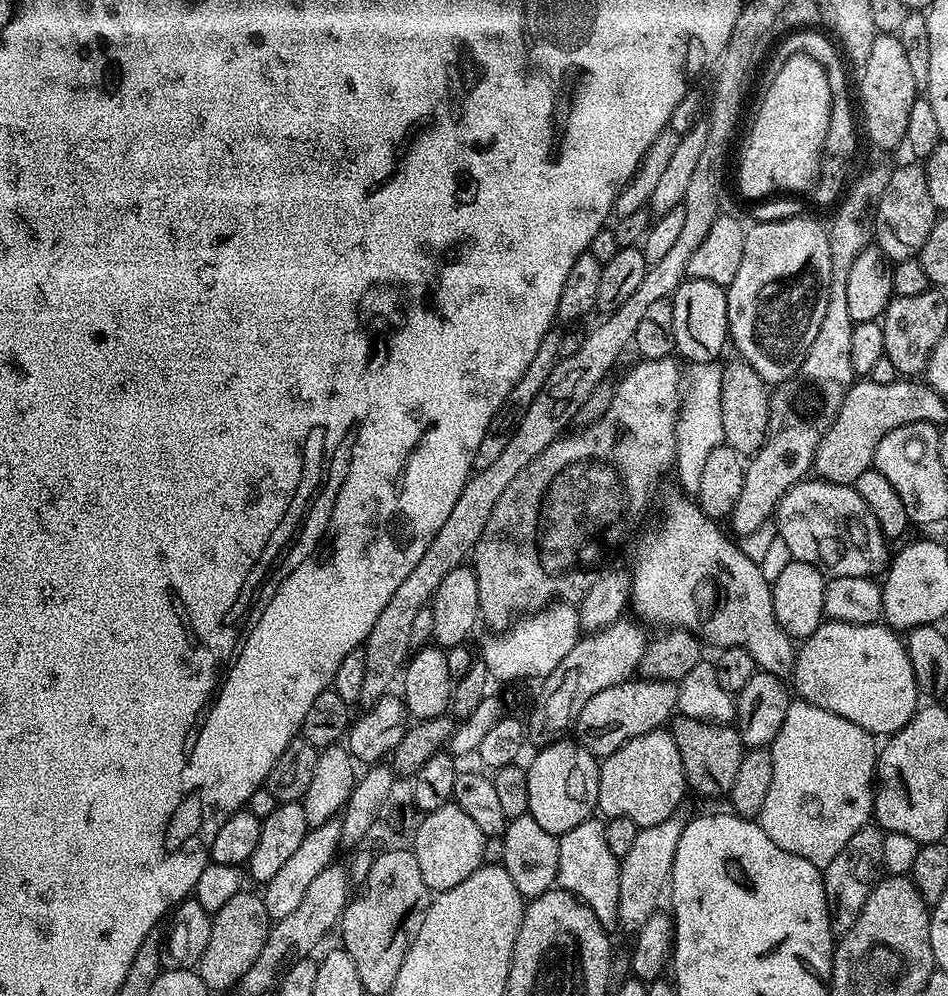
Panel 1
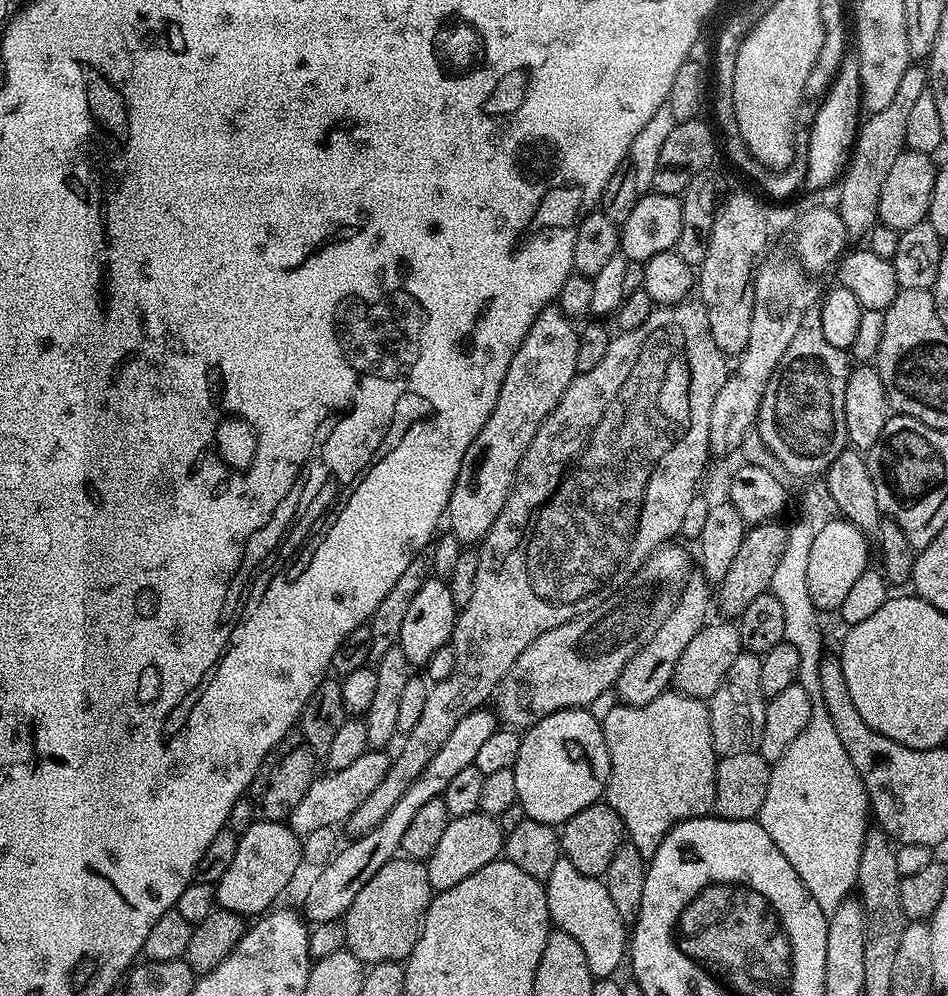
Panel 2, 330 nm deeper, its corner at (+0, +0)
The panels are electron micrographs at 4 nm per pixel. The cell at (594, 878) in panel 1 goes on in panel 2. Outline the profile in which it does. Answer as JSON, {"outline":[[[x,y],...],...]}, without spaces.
{"outline":[[[564,855],[554,862],[550,878],[544,884],[544,893],[548,903],[548,919],[559,931],[570,934],[586,954],[593,977],[612,978],[617,975],[620,963],[625,963],[630,948],[630,932],[624,923],[618,906],[610,899],[610,890],[606,890],[603,879],[587,876],[574,870],[574,862]]]}

